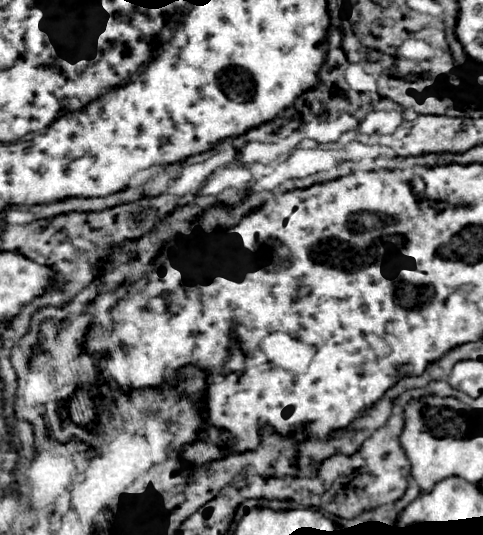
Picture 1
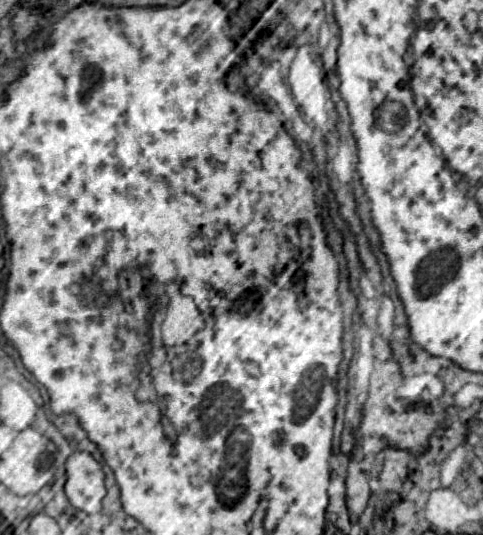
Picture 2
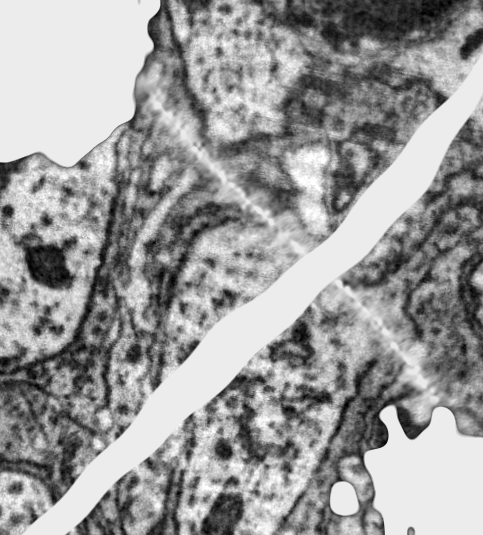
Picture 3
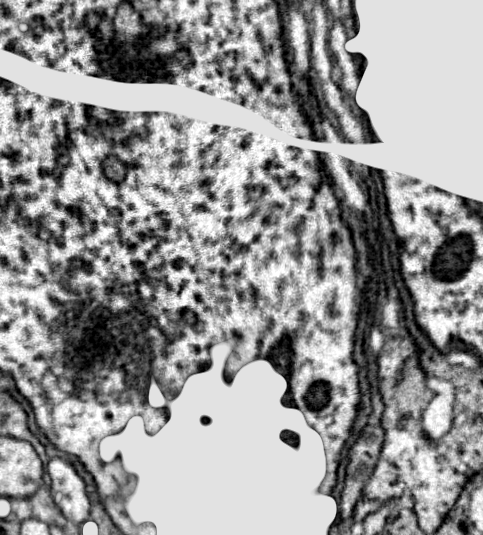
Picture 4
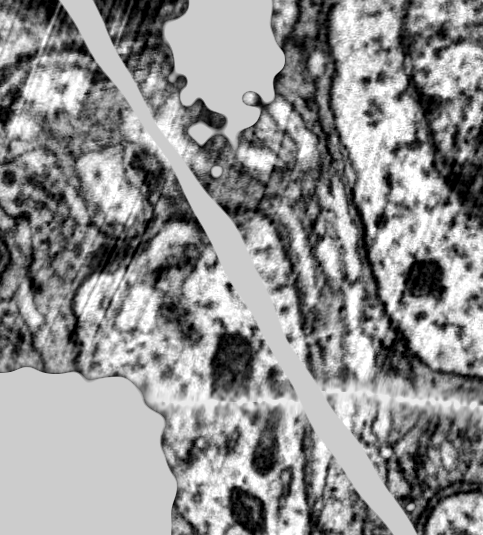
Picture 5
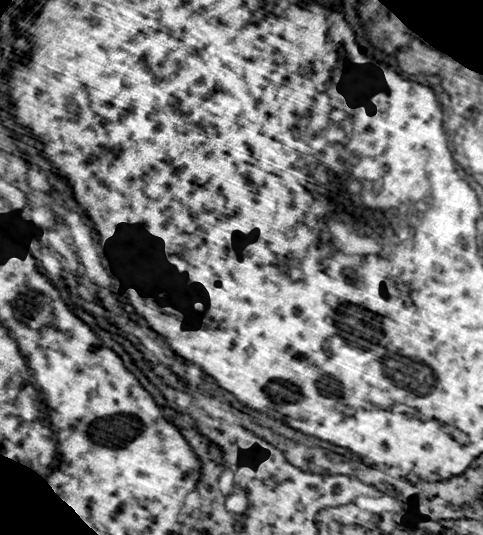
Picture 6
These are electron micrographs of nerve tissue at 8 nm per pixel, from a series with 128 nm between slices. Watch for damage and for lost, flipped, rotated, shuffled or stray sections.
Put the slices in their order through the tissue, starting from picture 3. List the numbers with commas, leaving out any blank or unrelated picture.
3, 5, 1, 2, 6, 4

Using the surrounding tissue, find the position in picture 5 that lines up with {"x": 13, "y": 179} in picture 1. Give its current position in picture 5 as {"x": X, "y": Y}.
{"x": 361, "y": 42}

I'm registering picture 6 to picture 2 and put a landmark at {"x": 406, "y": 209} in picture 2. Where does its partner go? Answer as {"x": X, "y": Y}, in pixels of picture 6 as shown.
{"x": 100, "y": 371}

